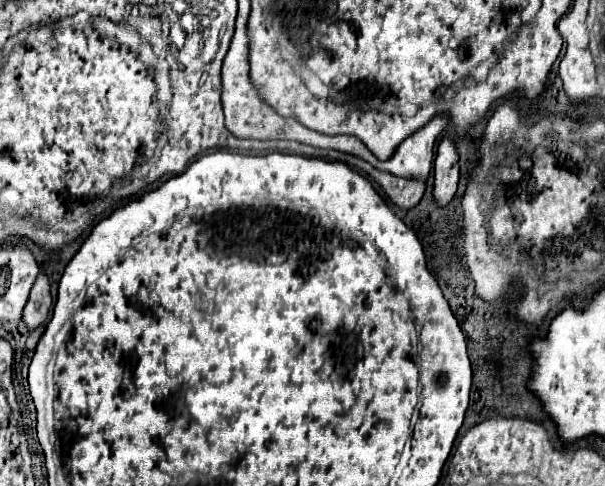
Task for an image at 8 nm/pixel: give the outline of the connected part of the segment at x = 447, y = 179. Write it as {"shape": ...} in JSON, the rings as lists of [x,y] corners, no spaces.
{"shape":[[[443,139],[433,165],[433,175],[435,175],[433,199],[439,203],[439,207],[445,207],[457,191],[457,183],[459,183],[457,159],[459,159],[457,149],[451,143],[451,139]]]}

